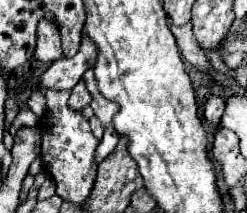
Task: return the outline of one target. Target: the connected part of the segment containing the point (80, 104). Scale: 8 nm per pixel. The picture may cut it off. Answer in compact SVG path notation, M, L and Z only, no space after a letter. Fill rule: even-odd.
M80 80L76 86L74 86L74 90L72 90L72 94L70 94L70 100L68 100L68 108L70 110L76 110L76 112L80 112L84 106L88 106L90 104L90 92L86 90L86 86L84 86L84 82Z

